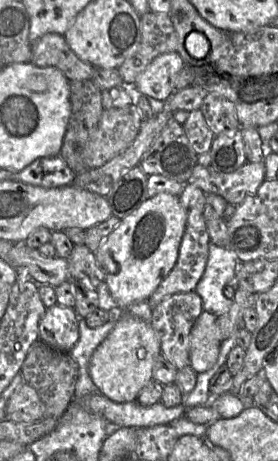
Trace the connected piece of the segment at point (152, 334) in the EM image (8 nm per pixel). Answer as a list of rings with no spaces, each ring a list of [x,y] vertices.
[[[123,312],[108,336],[95,349],[90,359],[89,374],[98,391],[115,403],[136,401],[140,391],[152,380],[152,368],[160,354],[160,340],[151,323]]]

